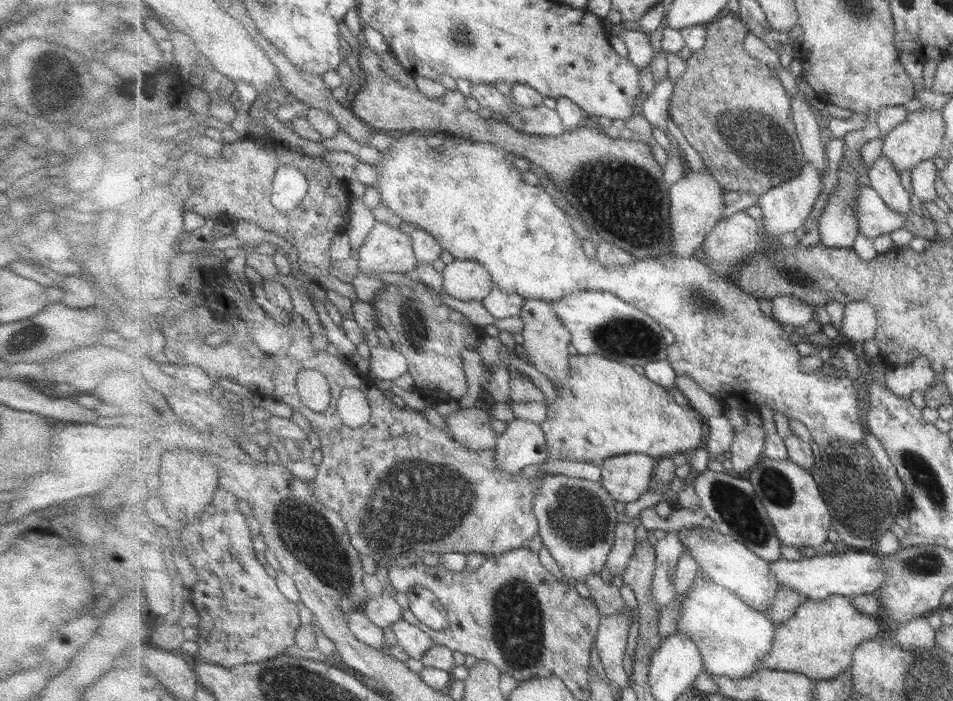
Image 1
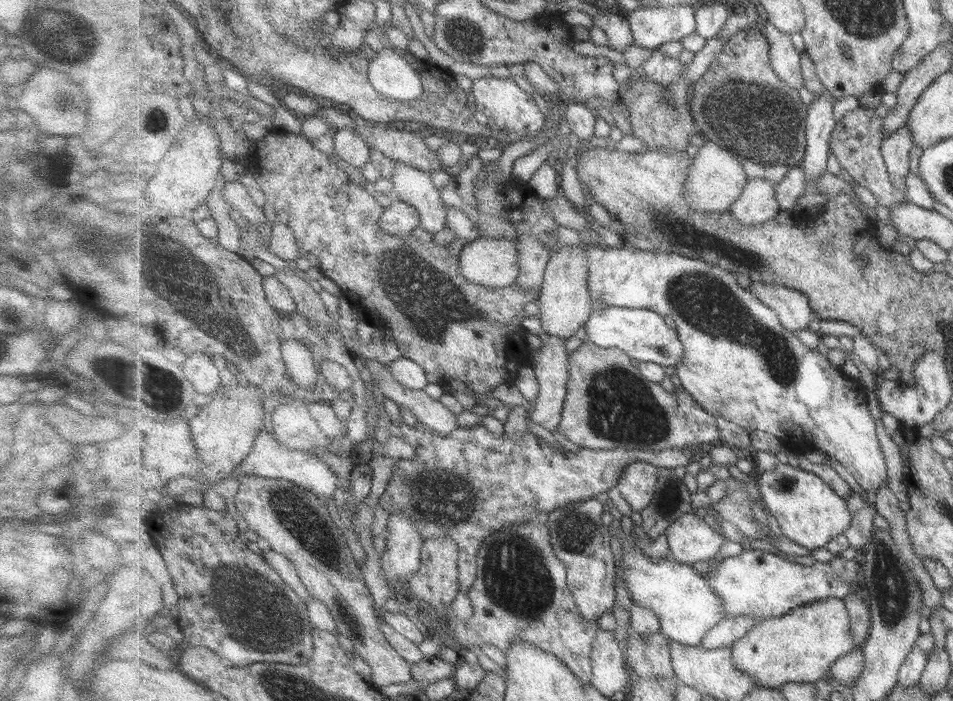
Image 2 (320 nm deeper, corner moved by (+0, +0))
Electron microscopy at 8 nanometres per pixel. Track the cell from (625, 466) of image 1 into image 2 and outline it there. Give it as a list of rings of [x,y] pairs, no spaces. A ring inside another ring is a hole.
[[[633,462],[621,474],[618,492],[633,511],[640,512],[651,505],[658,486],[660,467],[648,462]]]

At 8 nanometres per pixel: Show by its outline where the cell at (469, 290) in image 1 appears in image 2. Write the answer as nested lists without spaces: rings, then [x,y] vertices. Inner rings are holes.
[[[478,238],[465,245],[459,256],[463,276],[473,284],[506,288],[519,277],[519,254],[513,242]]]

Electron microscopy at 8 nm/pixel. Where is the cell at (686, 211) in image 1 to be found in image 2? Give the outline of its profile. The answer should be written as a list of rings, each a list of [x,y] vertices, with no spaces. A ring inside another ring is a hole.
[[[706,141],[697,151],[690,172],[687,172],[684,193],[693,210],[725,212],[729,211],[733,203],[741,196],[748,180],[746,168],[736,155],[716,142]]]

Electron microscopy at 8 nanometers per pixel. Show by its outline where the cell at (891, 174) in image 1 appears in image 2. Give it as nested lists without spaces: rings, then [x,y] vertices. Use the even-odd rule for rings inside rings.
[[[905,125],[890,134],[882,144],[882,153],[886,160],[890,177],[894,185],[906,190],[906,178],[911,172],[911,150],[915,148],[912,130]]]

